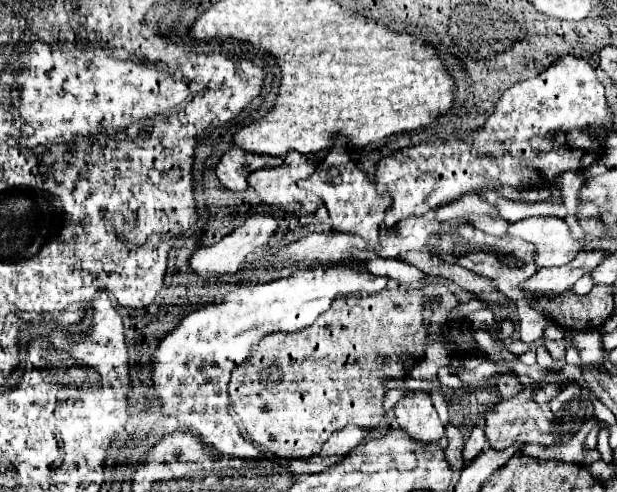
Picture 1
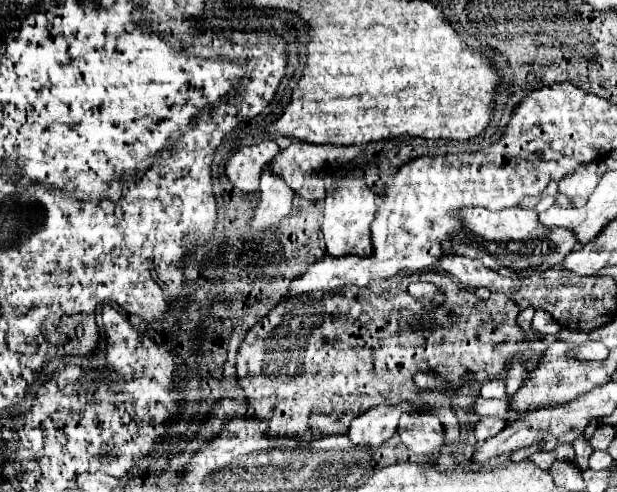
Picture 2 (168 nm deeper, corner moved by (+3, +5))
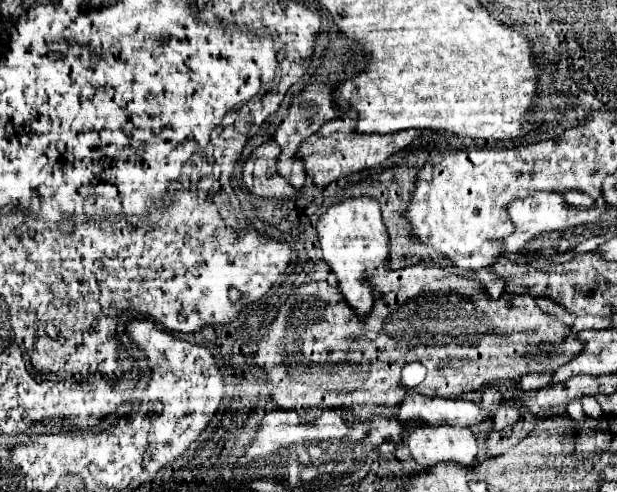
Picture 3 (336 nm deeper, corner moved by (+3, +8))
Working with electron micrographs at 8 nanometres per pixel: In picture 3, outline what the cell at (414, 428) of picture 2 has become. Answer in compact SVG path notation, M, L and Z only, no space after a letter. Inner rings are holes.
M440 425L420 431L424 431L424 435L408 439L408 445L412 449L412 457L424 469L440 461L454 461L468 467L478 457L478 443L468 427L456 429L450 425Z

